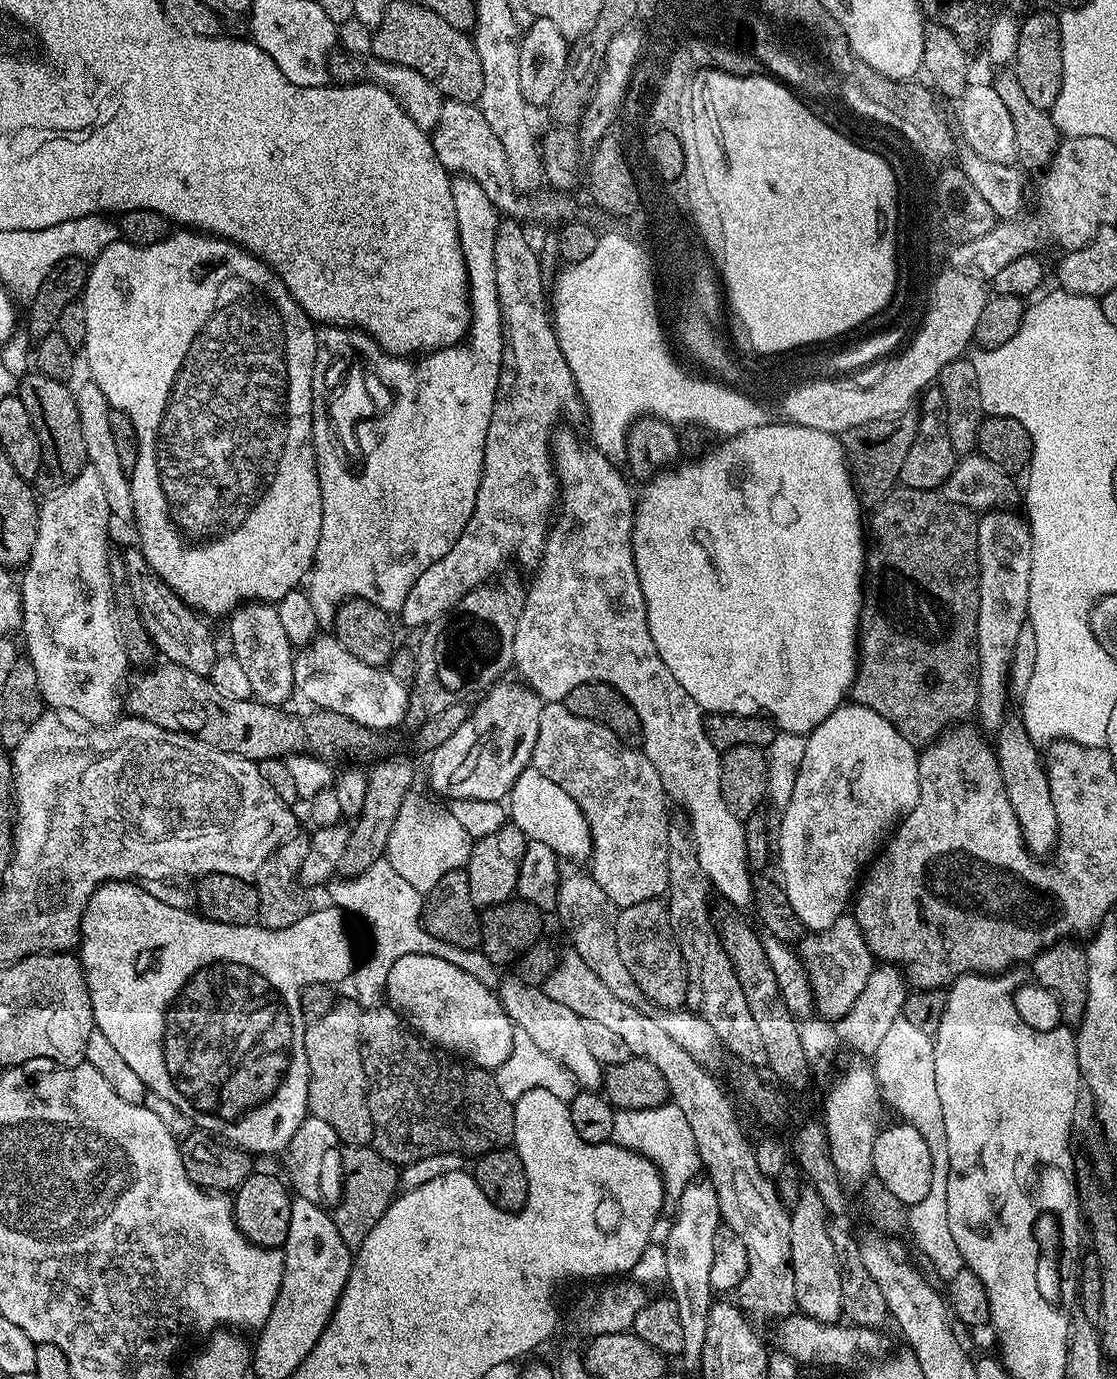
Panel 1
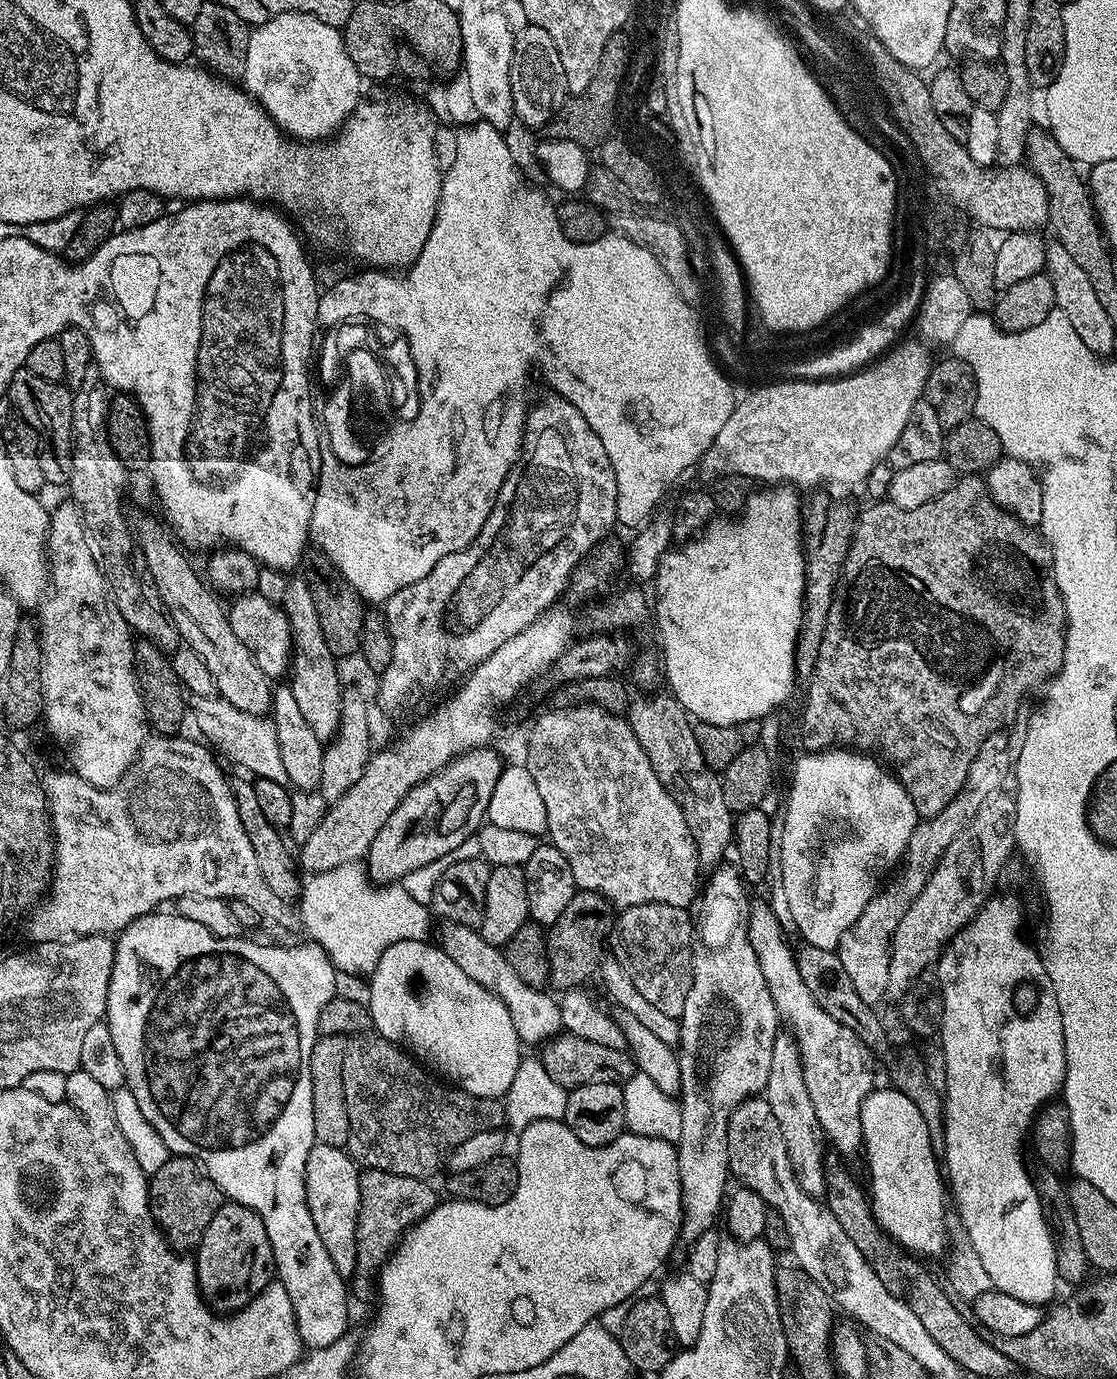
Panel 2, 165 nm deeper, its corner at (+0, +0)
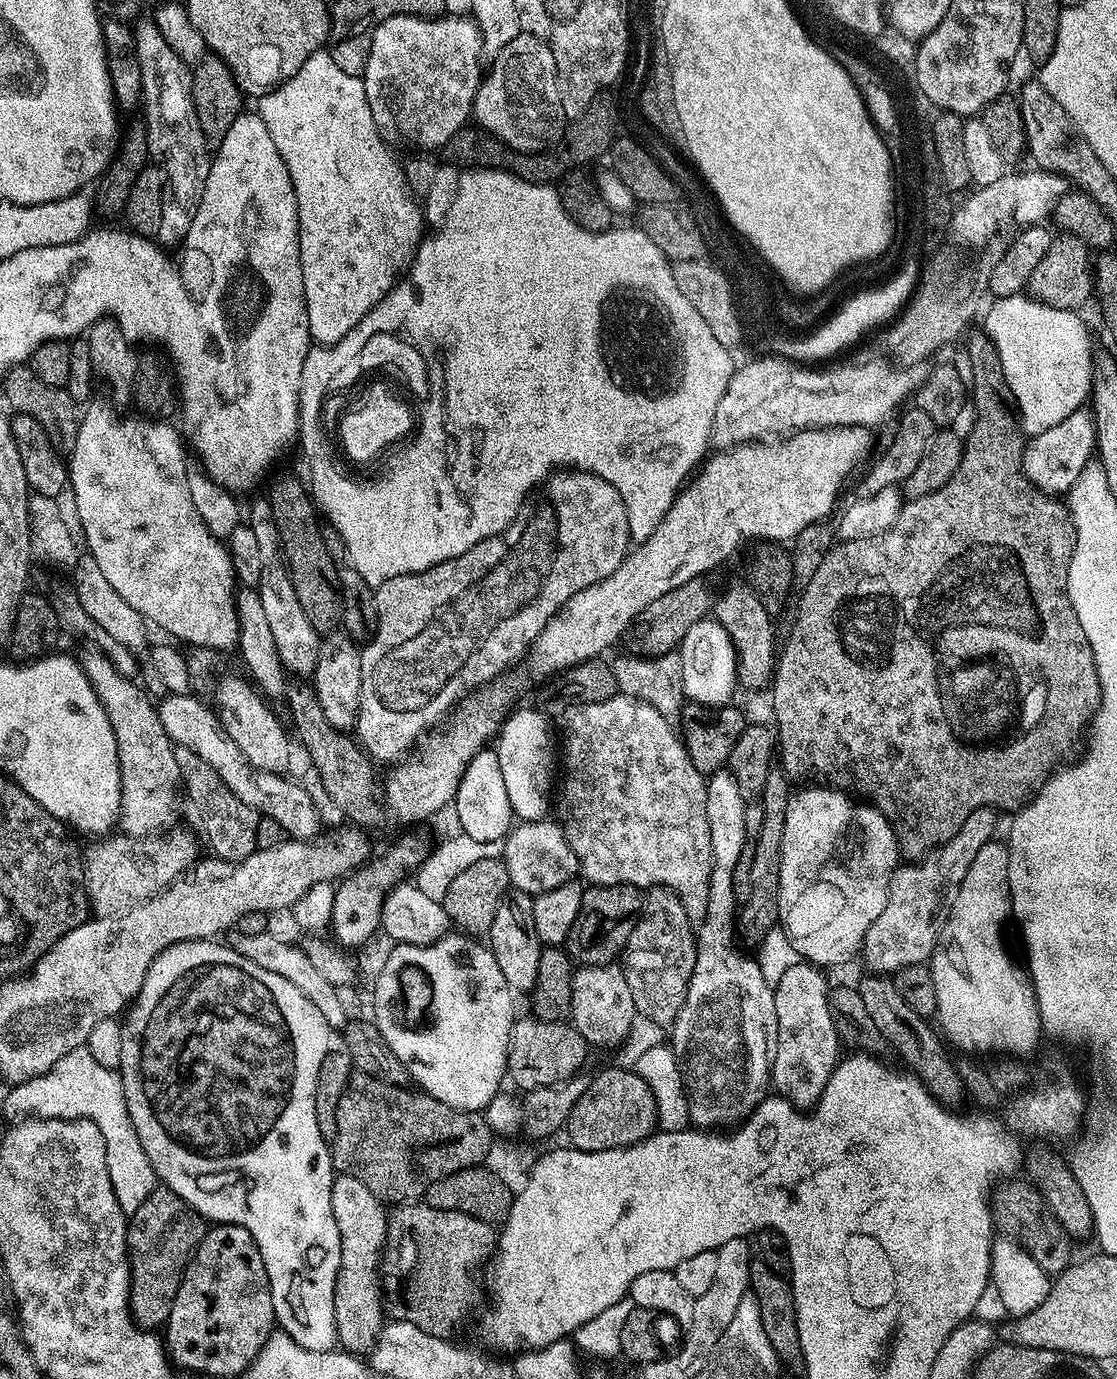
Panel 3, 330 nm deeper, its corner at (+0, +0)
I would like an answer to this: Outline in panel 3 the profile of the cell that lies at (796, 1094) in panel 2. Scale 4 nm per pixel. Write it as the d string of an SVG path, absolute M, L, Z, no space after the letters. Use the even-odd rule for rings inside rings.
M801 962L792 966L774 987L774 1010L778 1010L778 1050L772 1063L771 1087L801 1110L818 1102L832 1071L841 1059L842 1041L829 1000L830 985L821 969Z

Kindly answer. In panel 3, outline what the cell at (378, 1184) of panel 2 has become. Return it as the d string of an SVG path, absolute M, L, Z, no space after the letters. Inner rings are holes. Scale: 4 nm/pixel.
M405 1202L393 1207L384 1254L380 1257L385 1313L392 1320L410 1322L418 1330L426 1330L426 1334L452 1340L464 1319L476 1307L479 1309L485 1299L482 1273L497 1243L497 1229L470 1214L438 1210L423 1202Z

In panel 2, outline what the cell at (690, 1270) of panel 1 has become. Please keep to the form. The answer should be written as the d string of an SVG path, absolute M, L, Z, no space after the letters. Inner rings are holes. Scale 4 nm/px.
M721 863L711 869L708 881L703 881L702 891L698 896L698 908L700 904L700 917L697 915L694 920L694 936L698 941L698 951L692 961L692 985L686 994L686 1006L684 1012L678 1017L680 1021L680 1042L678 1045L678 1055L680 1058L680 1090L678 1093L678 1103L682 1114L682 1134L680 1139L675 1141L676 1145L676 1173L680 1179L680 1200L684 1203L684 1223L680 1226L679 1239L685 1242L697 1240L702 1233L709 1231L712 1224L722 1212L722 1205L726 1200L726 1193L729 1191L728 1180L728 1119L730 1114L743 1104L746 1100L759 1097L766 1086L766 1078L770 1078L770 1058L774 1051L774 1038L776 1033L781 1031L782 1021L778 1010L774 1006L774 998L770 998L770 986L766 986L766 978L762 975L762 966L758 966L758 956L754 954L754 946L750 946L748 937L748 909L750 899L746 891L743 877L740 875L739 867L735 863Z

